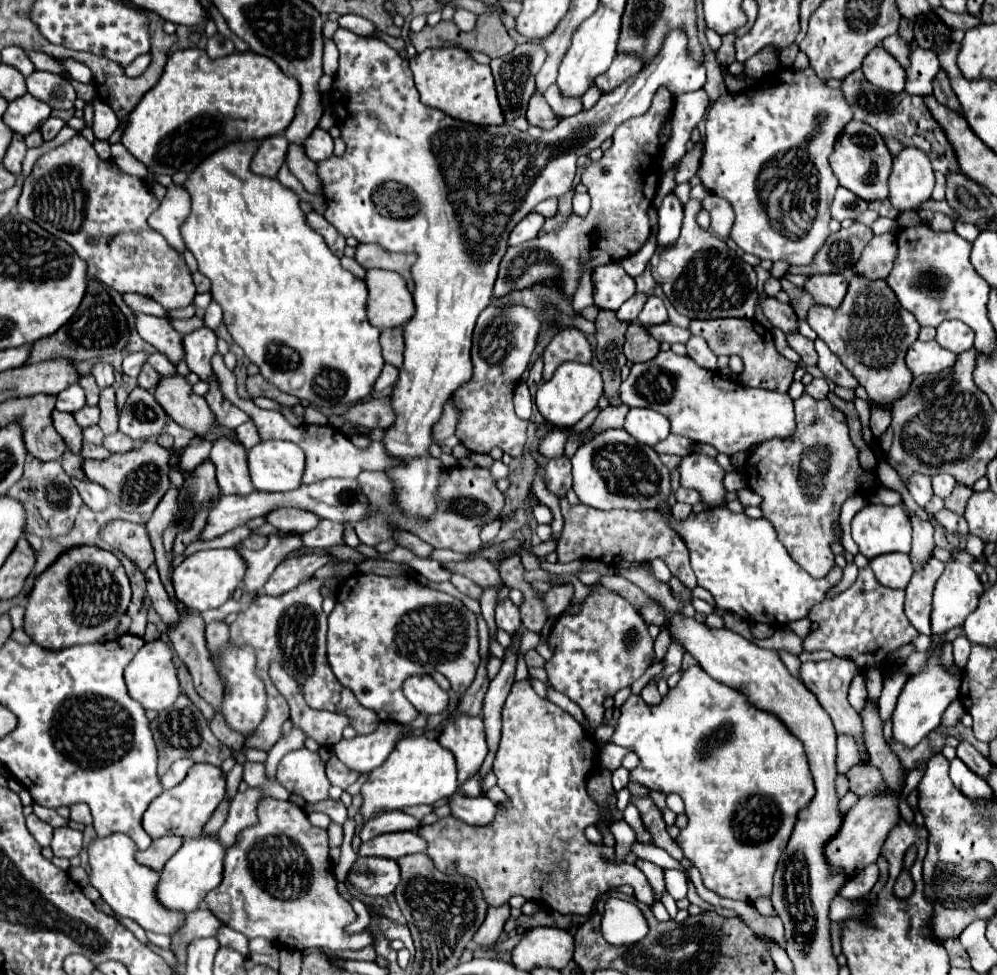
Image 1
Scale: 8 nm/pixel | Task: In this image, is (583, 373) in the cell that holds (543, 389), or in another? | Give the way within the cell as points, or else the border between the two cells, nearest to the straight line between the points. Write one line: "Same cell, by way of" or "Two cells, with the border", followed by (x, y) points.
Same cell, by way of (555, 399)

